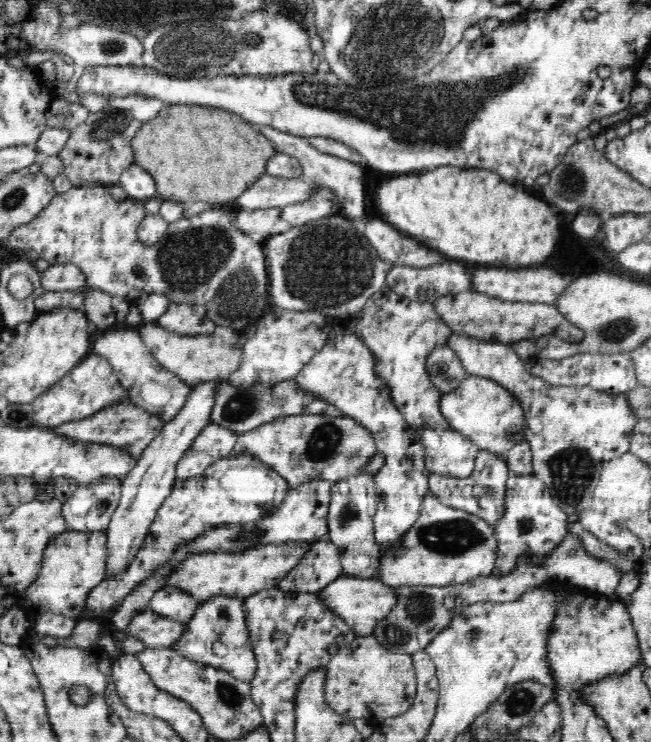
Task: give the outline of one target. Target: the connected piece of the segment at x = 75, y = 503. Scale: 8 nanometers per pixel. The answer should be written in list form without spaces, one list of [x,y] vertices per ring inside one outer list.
[[[104,476],[96,483],[79,485],[61,506],[68,530],[87,533],[106,531],[120,497],[121,480],[112,476]]]

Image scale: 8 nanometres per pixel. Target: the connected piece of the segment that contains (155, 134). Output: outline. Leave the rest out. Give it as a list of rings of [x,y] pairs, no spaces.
[[[166,104],[159,112],[159,115],[153,119],[154,120],[142,123],[140,130],[138,130],[136,136],[131,140],[131,147],[134,153],[134,165],[142,167],[154,177],[158,197],[168,201],[184,203],[189,200],[192,202],[218,202],[218,204],[224,204],[224,202],[228,202],[228,200],[234,200],[234,198],[238,198],[238,194],[242,194],[254,180],[258,180],[258,178],[265,173],[267,160],[274,153],[278,152],[273,142],[269,138],[266,138],[257,127],[247,123],[236,113],[224,109],[214,110],[212,107],[208,108],[208,106],[200,105]]]

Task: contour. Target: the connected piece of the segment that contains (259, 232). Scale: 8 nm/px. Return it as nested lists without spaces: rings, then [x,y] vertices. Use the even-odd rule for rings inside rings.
[[[233,208],[233,222],[242,233],[254,242],[264,244],[270,235],[271,228],[280,218],[281,208],[258,209],[246,211]]]

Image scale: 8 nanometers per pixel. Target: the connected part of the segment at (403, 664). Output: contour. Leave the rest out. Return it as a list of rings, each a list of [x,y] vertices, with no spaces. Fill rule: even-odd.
[[[373,634],[354,637],[348,646],[343,646],[328,661],[322,690],[330,708],[348,720],[363,718],[376,722],[404,714],[417,693],[412,657],[409,654],[394,654],[382,646]]]

